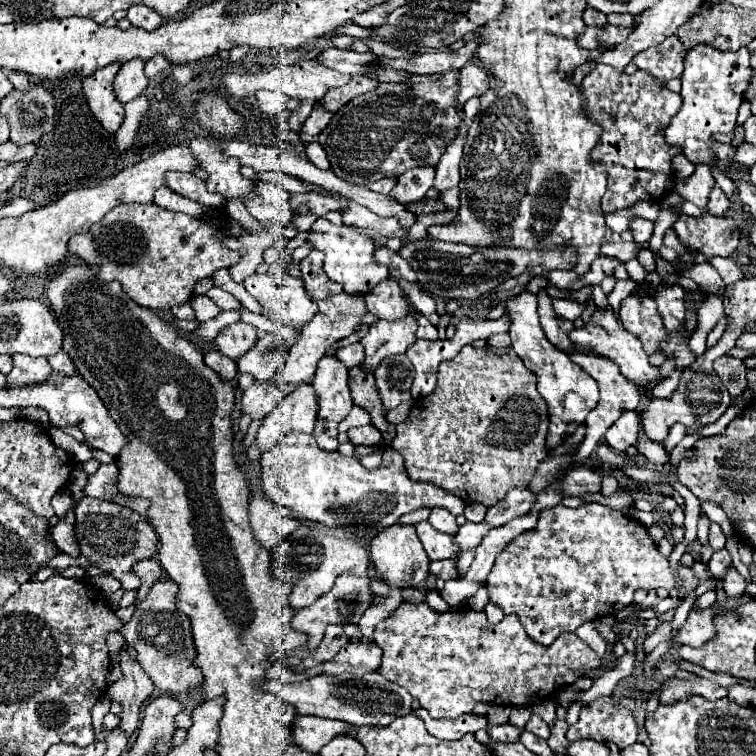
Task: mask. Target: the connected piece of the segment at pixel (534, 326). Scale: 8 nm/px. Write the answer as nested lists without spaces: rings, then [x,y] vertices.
[[[520,292],[514,294],[506,300],[504,312],[510,316],[510,338],[512,338],[512,348],[516,354],[522,358],[522,362],[528,366],[538,376],[538,392],[548,404],[548,416],[550,416],[550,428],[548,428],[548,454],[560,446],[566,438],[566,434],[572,435],[575,430],[585,423],[588,413],[598,404],[598,386],[596,382],[576,366],[566,352],[556,350],[548,342],[548,338],[542,332],[542,326],[538,322],[538,312],[536,312],[536,296],[530,292]]]

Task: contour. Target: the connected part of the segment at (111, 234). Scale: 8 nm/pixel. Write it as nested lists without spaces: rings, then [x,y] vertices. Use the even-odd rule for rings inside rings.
[[[120,204],[112,212],[108,212],[98,224],[94,224],[86,234],[78,234],[76,238],[72,238],[68,242],[68,248],[76,252],[86,264],[100,264],[98,278],[102,282],[118,280],[124,292],[140,306],[152,310],[168,310],[172,306],[190,302],[196,282],[212,278],[220,268],[230,268],[240,260],[240,252],[234,252],[222,244],[222,240],[228,236],[226,216],[226,210],[218,210],[216,214],[202,218],[172,212],[156,204]]]

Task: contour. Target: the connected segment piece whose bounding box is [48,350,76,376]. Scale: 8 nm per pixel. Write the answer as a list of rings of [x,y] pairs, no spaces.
[[[60,350],[60,352],[54,354],[54,356],[50,356],[48,362],[50,362],[50,366],[52,366],[56,372],[60,372],[60,374],[68,374],[68,376],[70,376],[70,374],[76,372],[70,356],[68,356],[64,350]]]

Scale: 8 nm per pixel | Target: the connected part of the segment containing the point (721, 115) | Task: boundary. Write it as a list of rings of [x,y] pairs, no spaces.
[[[700,44],[686,52],[684,58],[684,74],[682,74],[682,98],[684,104],[672,118],[672,122],[666,128],[666,142],[668,144],[680,144],[682,152],[688,160],[706,162],[712,164],[710,154],[716,152],[714,168],[728,174],[728,166],[724,160],[736,154],[736,148],[732,144],[720,144],[710,134],[712,132],[732,132],[736,126],[738,108],[742,104],[742,92],[748,88],[752,70],[750,70],[750,52],[746,46],[742,46],[736,52],[724,52],[716,50],[714,46]]]

